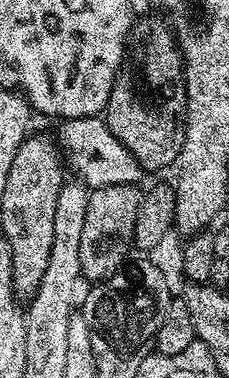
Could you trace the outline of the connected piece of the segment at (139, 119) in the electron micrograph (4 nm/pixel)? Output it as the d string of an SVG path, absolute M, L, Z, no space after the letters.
M145 16L142 20L140 17L129 31L125 63L117 74L117 81L113 83L111 98L103 113L104 122L111 134L115 134L115 138L127 146L129 153L146 173L157 172L160 168L172 169L176 165L177 155L183 146L187 110L185 59L181 57L181 46L168 19L157 16Z

